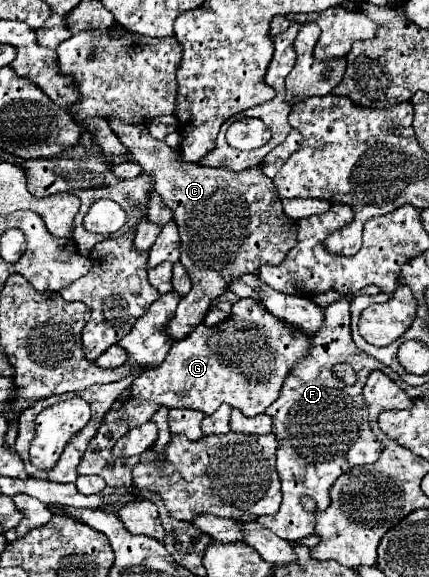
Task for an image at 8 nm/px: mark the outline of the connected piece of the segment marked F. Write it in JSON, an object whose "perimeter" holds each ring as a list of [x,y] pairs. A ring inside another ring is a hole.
{"perimeter":[[[340,299],[324,309],[324,323],[318,333],[310,337],[310,353],[290,369],[286,385],[278,401],[274,401],[266,415],[272,419],[272,433],[278,439],[276,449],[276,471],[282,481],[282,505],[278,513],[270,517],[258,517],[258,523],[274,531],[280,539],[290,543],[314,533],[314,513],[298,505],[300,497],[310,497],[316,501],[316,509],[324,511],[330,505],[330,487],[346,471],[356,465],[374,463],[382,453],[382,443],[374,437],[362,399],[362,389],[370,371],[386,371],[394,375],[392,369],[362,353],[350,333],[350,309],[348,299]],[[340,363],[350,363],[358,375],[356,385],[344,385],[332,375],[332,367]]]}

